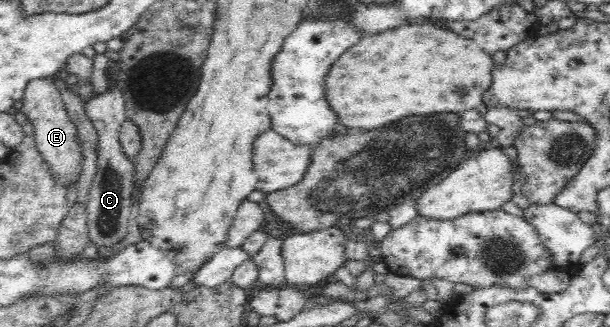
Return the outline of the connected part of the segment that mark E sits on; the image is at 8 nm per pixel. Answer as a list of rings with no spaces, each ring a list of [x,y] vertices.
[[[52,78],[31,79],[25,87],[22,101],[21,111],[26,115],[27,119],[34,125],[34,138],[36,148],[39,150],[42,159],[44,159],[50,167],[50,172],[57,179],[59,185],[73,185],[83,167],[83,154],[81,147],[77,141],[77,127],[69,118],[59,89],[55,86]]]

